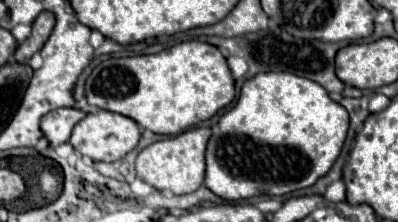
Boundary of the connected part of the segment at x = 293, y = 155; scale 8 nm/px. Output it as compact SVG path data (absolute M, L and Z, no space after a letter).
M265 72L255 74L243 84L239 100L219 118L217 128L207 144L205 186L219 198L235 202L259 194L283 196L313 186L331 170L341 154L349 130L349 114L341 104L329 98L321 84L289 72Z

